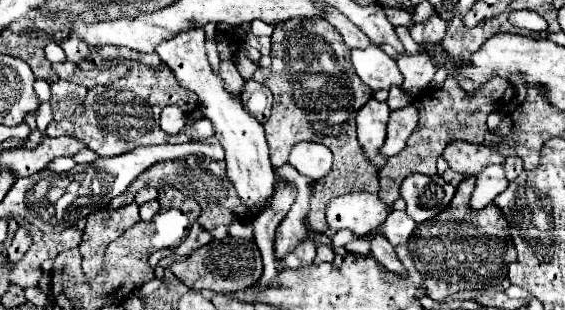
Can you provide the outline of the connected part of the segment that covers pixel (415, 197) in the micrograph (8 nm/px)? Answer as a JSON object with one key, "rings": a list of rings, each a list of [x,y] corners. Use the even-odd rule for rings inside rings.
{"rings":[[[411,174],[401,184],[401,196],[407,202],[407,214],[415,222],[425,222],[437,216],[453,198],[455,188],[439,174]]]}

